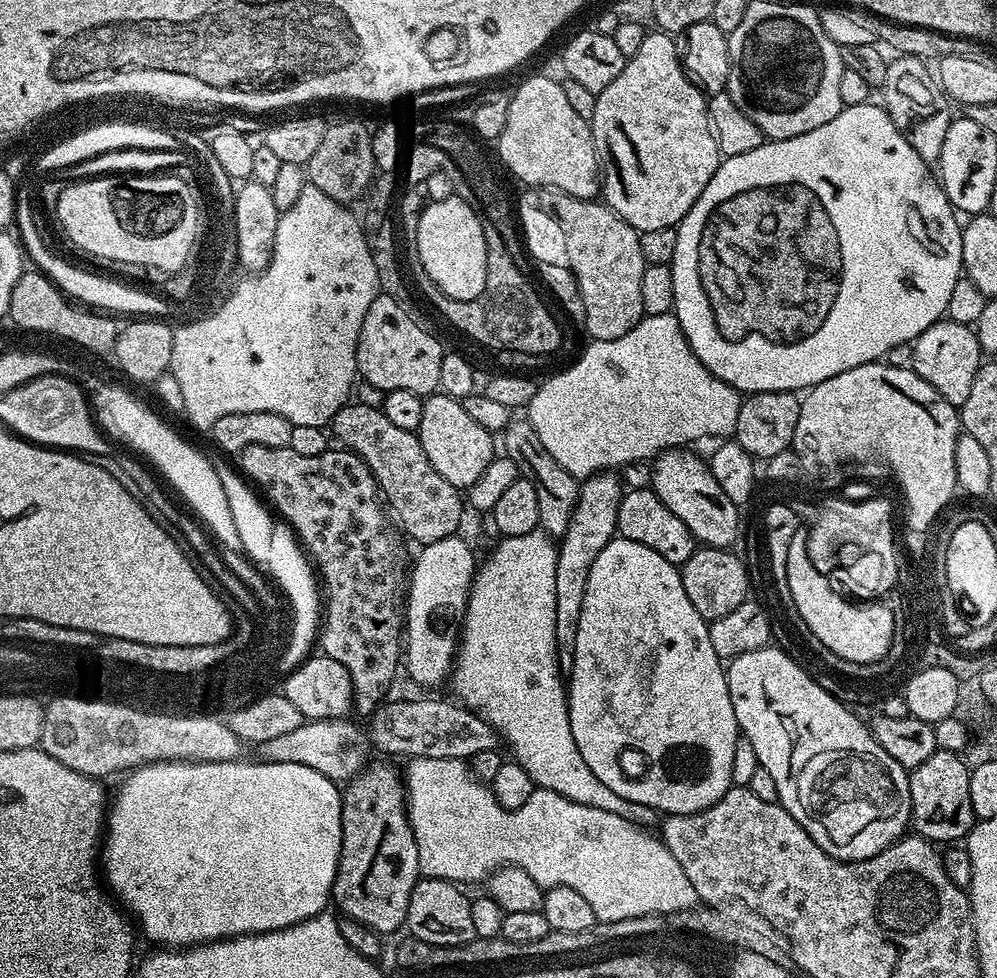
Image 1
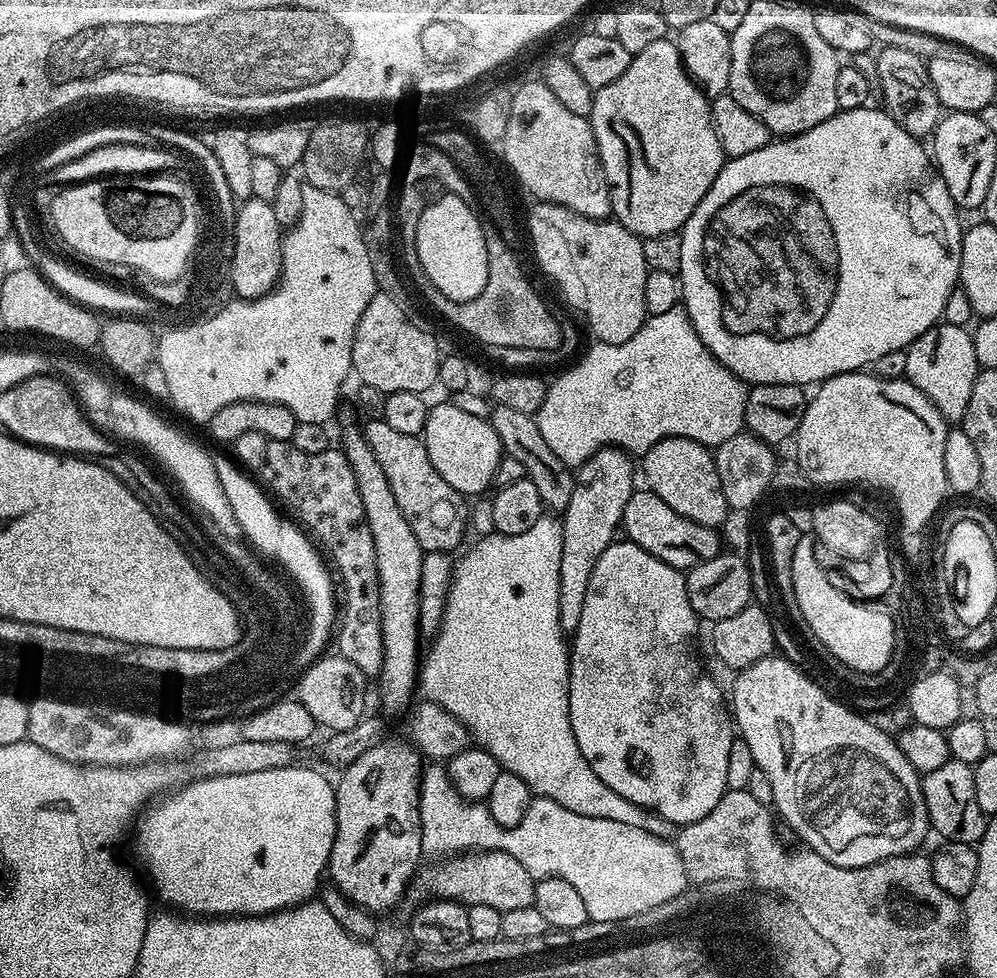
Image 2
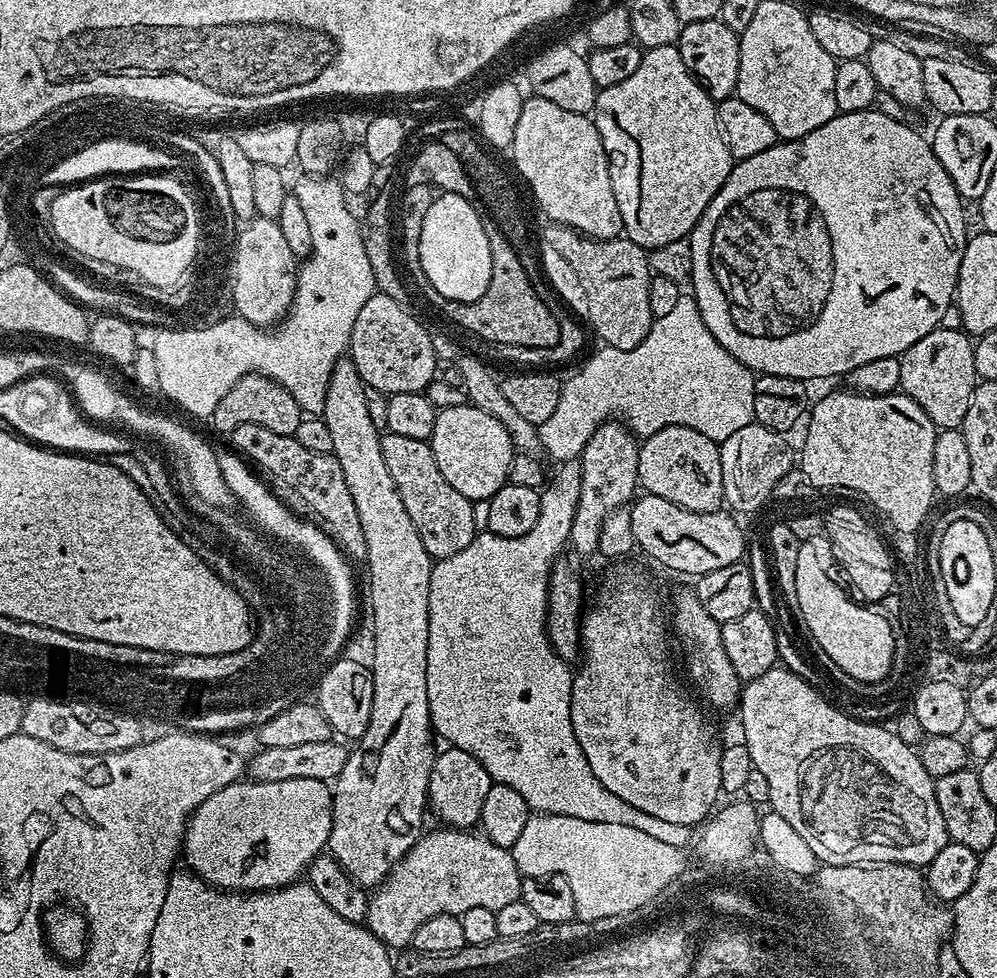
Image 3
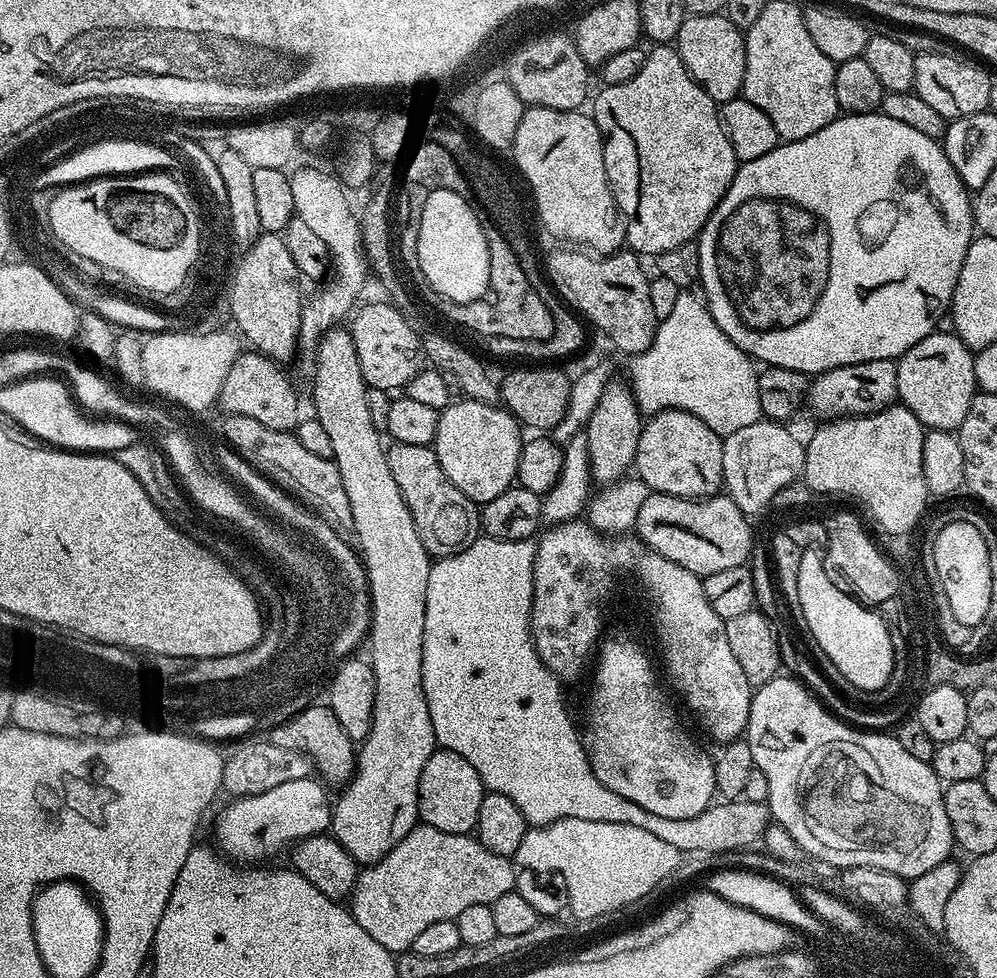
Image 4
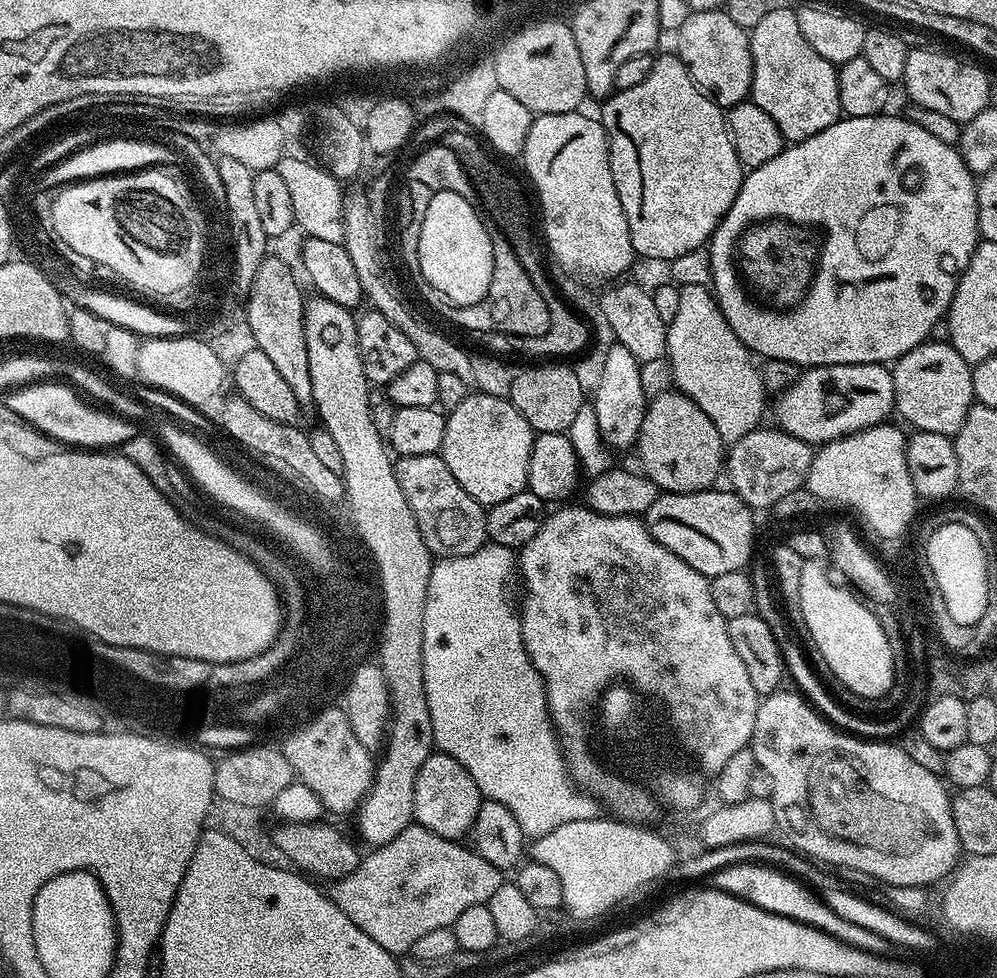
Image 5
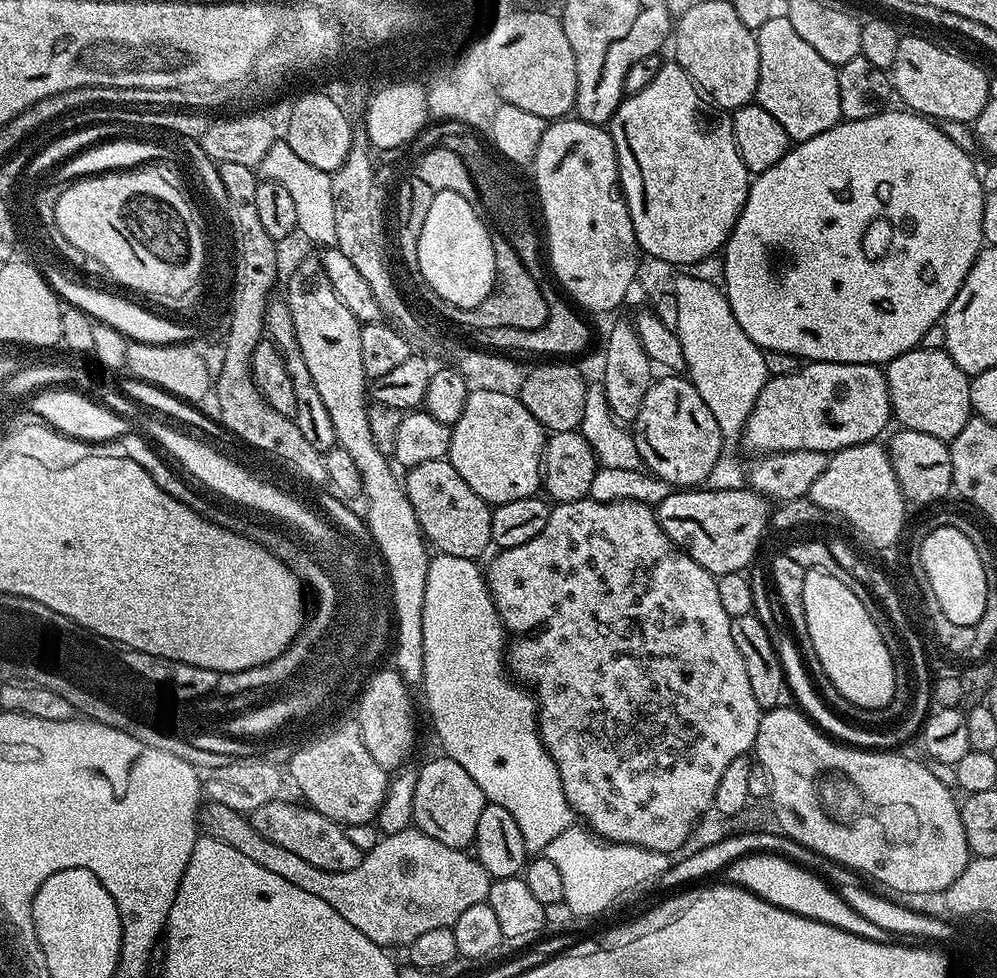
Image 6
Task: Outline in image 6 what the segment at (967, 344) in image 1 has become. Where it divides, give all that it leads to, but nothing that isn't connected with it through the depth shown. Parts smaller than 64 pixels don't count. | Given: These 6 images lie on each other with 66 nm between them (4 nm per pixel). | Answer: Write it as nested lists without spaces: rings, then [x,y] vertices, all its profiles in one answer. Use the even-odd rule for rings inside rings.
[[[917,346],[910,352],[903,352],[898,358],[888,361],[886,375],[892,415],[895,423],[898,422],[897,425],[910,430],[922,430],[922,434],[934,434],[934,438],[950,442],[974,415],[970,406],[970,377],[957,366],[954,358],[950,358],[943,350],[926,350]]]

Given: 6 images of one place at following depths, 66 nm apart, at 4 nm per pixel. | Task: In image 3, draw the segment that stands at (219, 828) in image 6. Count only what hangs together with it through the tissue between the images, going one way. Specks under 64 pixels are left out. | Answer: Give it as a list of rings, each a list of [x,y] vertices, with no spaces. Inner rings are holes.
[[[447,826],[439,829],[441,832],[425,831],[410,846],[410,850],[390,870],[383,882],[376,885],[368,897],[368,919],[366,926],[377,938],[388,945],[389,949],[401,950],[409,947],[422,922],[428,922],[438,914],[460,916],[466,910],[483,906],[485,910],[502,910],[509,902],[520,899],[521,875],[516,865],[516,859],[511,851],[502,846],[494,846],[488,837],[472,830],[461,830]]]

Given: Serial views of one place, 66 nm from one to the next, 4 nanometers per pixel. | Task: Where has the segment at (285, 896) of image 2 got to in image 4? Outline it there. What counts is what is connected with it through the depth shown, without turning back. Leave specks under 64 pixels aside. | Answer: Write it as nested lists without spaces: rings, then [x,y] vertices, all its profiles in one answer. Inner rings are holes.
[[[309,778],[285,782],[262,794],[233,799],[230,802],[233,804],[226,805],[216,820],[215,843],[219,851],[237,865],[260,866],[271,861],[268,859],[272,852],[280,852],[306,838],[327,833],[332,822],[332,804],[323,787],[325,785],[319,779]]]

